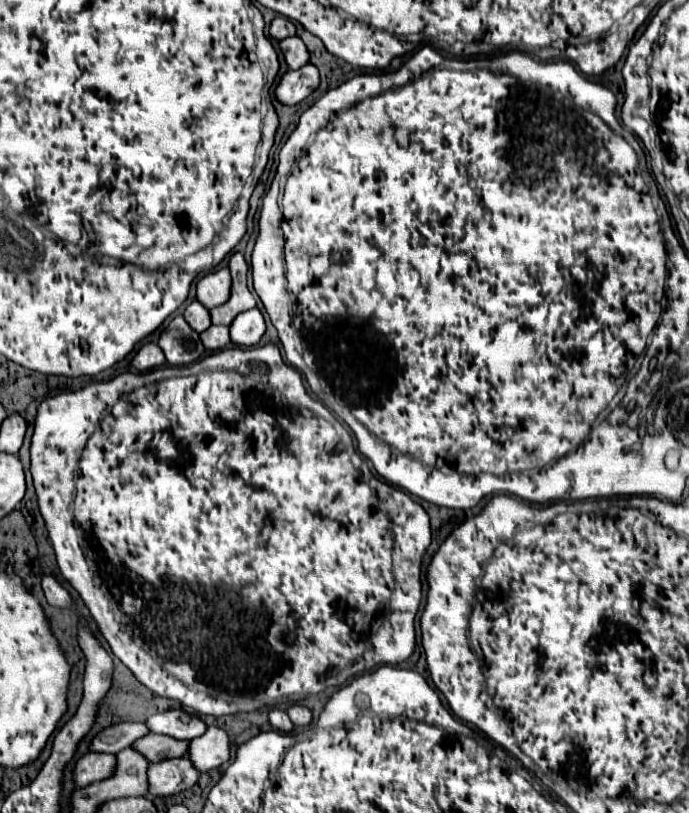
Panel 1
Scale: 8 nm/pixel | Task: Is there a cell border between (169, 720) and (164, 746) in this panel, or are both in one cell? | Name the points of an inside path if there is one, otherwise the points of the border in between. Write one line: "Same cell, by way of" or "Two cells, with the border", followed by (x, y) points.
Two cells, with the border (149, 732), (158, 735), (173, 737), (175, 740), (184, 740), (189, 742)

